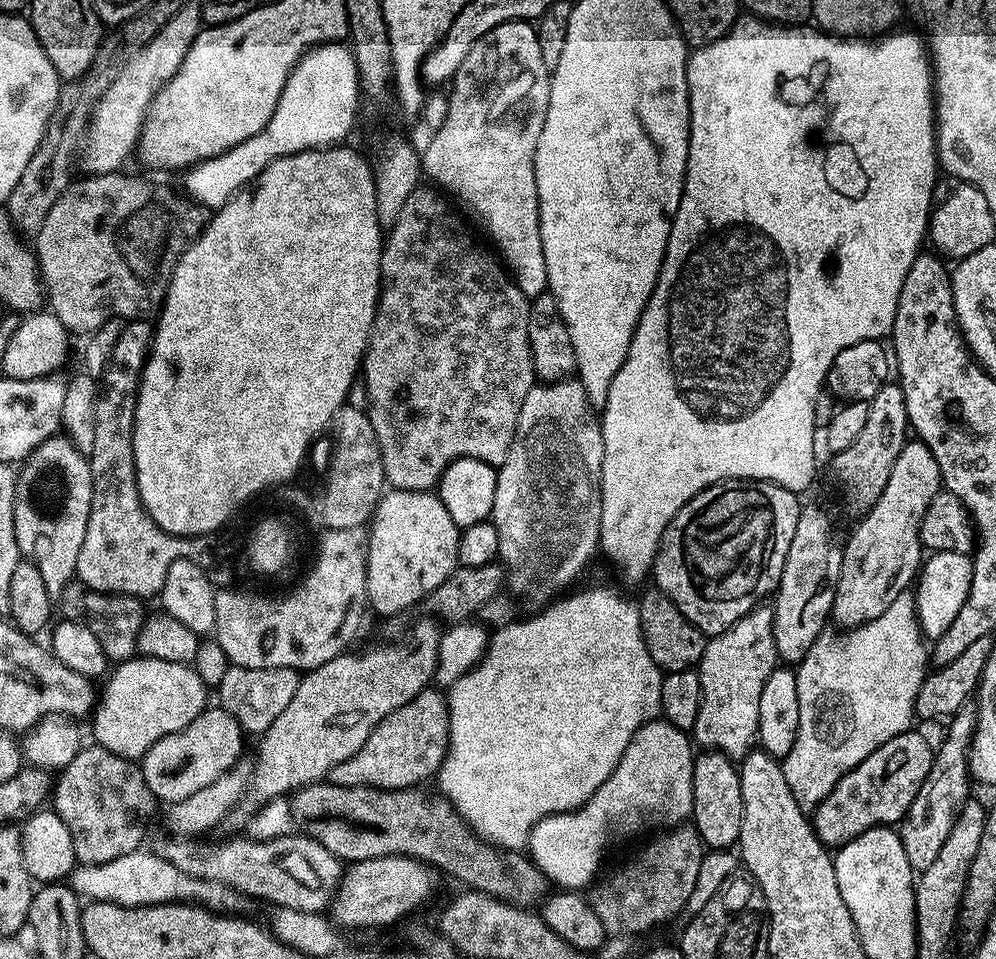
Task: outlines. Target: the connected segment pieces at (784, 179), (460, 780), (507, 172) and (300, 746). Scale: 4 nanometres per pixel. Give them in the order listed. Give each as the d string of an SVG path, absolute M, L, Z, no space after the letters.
M740 18L740 19L737 19L737 21L736 21L736 23L735 23L735 24L733 24L733 26L732 26L732 28L731 28L731 29L730 29L730 30L729 30L729 31L728 31L728 32L727 32L727 33L726 33L726 35L725 35L725 36L723 36L723 37L722 37L722 38L718 38L718 39L717 39L717 40L715 40L715 41L714 41L714 42L710 42L710 43L709 43L709 44L702 44L702 45L699 45L699 46L696 46L696 47L693 47L693 48L692 48L692 49L691 49L691 52L690 52L690 55L689 55L689 58L688 58L688 65L687 65L687 66L686 66L686 86L687 86L687 87L688 87L688 101L689 101L689 102L690 102L690 126L689 126L689 127L688 127L688 172L687 172L687 173L686 173L686 174L685 174L685 175L684 175L684 189L683 189L683 190L682 190L682 198L681 198L681 199L680 199L680 201L679 201L679 202L678 202L678 210L677 210L677 211L676 211L676 216L675 216L675 218L674 218L674 219L672 219L672 229L671 229L671 230L670 230L670 238L669 238L669 239L668 239L668 245L667 245L667 246L666 246L666 254L665 254L665 255L664 255L664 261L663 261L663 262L662 262L662 266L661 266L661 267L660 267L660 273L659 273L659 274L658 274L658 282L657 282L657 283L656 283L656 285L655 285L655 286L654 286L654 290L653 290L653 291L652 291L652 293L651 293L651 294L650 294L650 298L649 298L649 299L648 299L648 304L647 304L647 305L646 305L646 306L645 306L645 308L644 308L644 313L642 313L642 314L641 314L641 315L640 315L640 321L638 321L638 322L637 322L637 323L636 323L636 329L635 329L635 330L634 330L634 334L633 334L633 335L632 335L632 341L631 341L631 342L630 342L630 350L629 350L629 351L628 351L628 357L627 357L627 358L626 358L626 362L622 362L622 366L621 366L621 367L620 367L620 369L619 369L619 370L618 370L618 374L614 374L614 382L610 382L610 394L609 394L609 395L608 395L608 397L607 397L607 398L606 398L606 406L605 406L605 407L604 407L604 408L603 408L603 410L602 410L602 427L603 427L603 430L604 430L604 461L603 461L603 462L602 462L602 482L601 482L601 483L600 483L600 493L601 493L601 494L602 494L602 522L601 522L601 523L600 523L600 546L599 546L599 551L600 551L600 552L601 552L601 553L602 553L602 556L603 556L603 552L604 552L604 556L605 556L605 558L606 558L606 559L608 559L608 560L609 560L609 562L610 562L610 563L612 563L612 564L620 564L620 576L621 576L621 578L622 578L622 579L624 579L624 580L629 580L629 582L630 582L630 583L632 583L632 584L636 584L636 583L638 583L638 582L639 582L639 580L644 580L644 579L646 579L646 578L647 578L647 579L649 579L649 576L650 576L650 573L651 573L651 570L652 570L652 566L653 566L653 564L655 564L655 563L656 563L656 552L657 552L657 551L658 551L658 549L660 549L660 539L661 539L661 538L662 538L662 534L663 534L663 533L664 533L664 531L665 531L665 530L666 530L666 526L670 526L670 522L671 522L671 521L672 521L672 519L674 519L674 517L676 517L676 515L677 515L677 514L678 514L678 510L682 510L682 506L683 506L683 505L684 505L684 504L685 504L685 503L686 503L686 502L690 502L690 498L694 498L694 497L695 497L695 496L696 496L696 495L697 495L697 494L698 494L698 493L699 493L699 492L701 492L701 491L702 491L702 490L706 490L706 489L707 489L707 488L709 488L709 486L710 486L710 485L711 485L711 484L719 484L719 483L720 483L720 481L721 481L721 480L771 480L771 481L772 481L772 483L774 483L774 484L777 484L777 485L778 485L778 486L782 486L782 487L783 487L783 488L785 488L785 489L786 489L786 490L790 490L790 491L791 491L791 492L794 492L794 493L797 493L797 494L803 494L803 492L804 492L804 491L806 491L806 490L807 490L807 488L808 488L808 487L810 487L810 486L811 486L811 484L812 484L812 479L814 479L814 478L815 478L815 476L816 476L816 435L818 435L818 429L817 429L817 426L816 426L816 423L815 423L815 422L814 422L814 398L818 398L818 394L819 394L819 393L820 393L820 392L821 392L821 391L822 391L822 389L823 389L823 388L824 388L824 387L825 387L825 384L826 384L826 381L827 381L827 378L828 378L828 371L829 371L829 370L830 370L830 366L831 366L831 365L832 365L832 363L833 363L833 362L834 362L834 358L838 358L838 354L839 354L839 353L840 353L840 352L841 352L841 351L842 351L842 350L846 350L846 346L854 346L854 345L855 345L855 344L857 344L857 343L858 343L858 342L862 342L862 341L863 341L863 340L879 340L879 341L883 341L883 340L884 340L884 339L885 339L885 337L887 337L887 336L888 336L888 335L889 335L889 333L891 333L891 331L892 331L892 323L893 323L893 322L894 322L894 314L895 314L895 313L896 313L896 307L897 307L897 306L898 306L898 294L899 294L899 293L900 293L900 291L901 291L901 290L902 290L902 282L903 282L903 281L904 281L904 279L905 279L905 278L906 278L906 274L907 274L907 273L908 273L908 271L909 271L909 270L910 270L910 266L911 266L911 265L912 265L912 263L913 263L913 262L914 262L914 258L915 258L915 257L916 257L916 256L919 256L919 255L920 255L920 253L921 253L921 251L922 251L922 249L923 249L923 248L924 248L924 247L925 247L925 244L926 244L926 237L927 237L927 236L928 236L928 235L929 235L929 232L930 232L930 217L931 217L931 214L932 214L932 209L933 209L933 207L934 207L934 199L933 199L933 200L932 200L932 195L934 195L934 194L935 194L935 192L936 192L936 172L937 172L937 173L938 173L938 161L937 161L937 158L936 158L936 101L935 101L935 99L934 99L934 77L933 77L933 74L932 74L932 61L931 61L931 59L930 59L930 57L929 57L929 54L928 54L928 50L927 50L927 47L926 47L926 44L925 44L925 41L924 41L924 40L923 40L923 39L921 39L921 37L920 37L920 36L919 36L919 35L917 35L917 36L918 36L918 37L916 37L916 36L915 36L915 34L914 34L914 33L912 33L912 32L896 32L896 31L897 31L897 30L892 30L892 31L889 31L889 32L888 32L888 33L887 33L887 34L884 34L884 35L881 35L881 36L880 36L880 37L879 37L879 38L872 38L872 39L868 39L868 38L841 38L841 37L838 37L838 36L834 36L834 35L831 35L831 34L829 34L829 33L827 33L827 32L825 32L825 31L823 31L823 30L815 30L815 31L816 31L816 32L807 32L807 31L808 31L808 30L809 30L809 29L808 29L808 28L807 28L807 27L804 27L804 26L777 26L777 25L775 25L775 24L773 24L773 23L771 23L771 22L765 22L765 21L763 21L763 20L761 20L761 19L759 19L759 18L747 18L747 19L748 19L748 20L744 20L744 18Z
M592 588L589 592L576 592L565 600L557 599L547 606L541 607L537 616L529 620L513 622L504 628L497 628L491 633L490 643L484 656L475 668L469 669L464 676L454 681L447 689L448 717L450 718L450 734L448 735L448 753L438 773L439 791L453 806L456 812L476 832L481 840L495 844L498 848L520 850L527 845L528 835L542 818L553 816L559 812L573 812L580 808L610 778L614 766L622 758L626 746L630 746L630 738L634 738L643 724L661 715L662 682L664 677L660 667L650 658L646 650L646 642L640 625L640 610L635 599L627 600L620 592L612 588Z
M527 20L503 21L478 42L474 42L470 54L466 54L466 62L462 62L451 81L452 92L447 93L446 122L433 131L436 133L432 141L422 148L423 175L427 179L429 176L433 185L441 184L436 186L449 197L457 196L464 203L465 210L492 239L491 247L506 265L518 290L522 290L522 294L529 298L548 291L548 259L546 254L542 254L540 233L536 147L546 122L551 85L550 70L546 62L542 62L542 50L538 50L535 27Z
M435 619L420 620L408 632L405 640L396 640L393 644L380 644L377 648L368 648L365 652L345 651L335 656L322 666L305 671L300 677L298 690L294 690L294 698L290 698L290 706L270 722L270 726L259 737L260 749L254 755L252 780L243 800L236 805L232 813L223 822L229 833L236 834L247 829L248 819L256 809L263 808L271 800L287 797L308 784L319 784L327 777L338 762L346 762L350 754L358 754L362 750L362 742L370 738L370 734L398 706L406 706L410 698L414 698L424 688L433 683L436 664L439 661L439 644L442 628Z

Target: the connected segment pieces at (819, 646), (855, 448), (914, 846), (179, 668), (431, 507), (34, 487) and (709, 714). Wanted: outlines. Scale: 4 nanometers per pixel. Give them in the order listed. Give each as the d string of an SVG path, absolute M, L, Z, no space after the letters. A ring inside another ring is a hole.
M905 591L894 598L889 609L872 622L834 632L825 629L806 658L795 669L798 687L798 730L781 768L791 793L805 810L815 809L841 777L869 757L890 738L911 729L918 690L928 673L928 648L916 616L915 597Z
M884 383L878 394L874 394L874 398L867 401L867 406L866 423L858 430L858 438L854 438L850 446L831 457L832 476L844 491L845 506L856 512L855 514L868 512L874 502L878 502L882 490L886 490L890 470L894 470L894 462L898 462L898 454L902 454L910 439L906 402L899 383Z
M969 702L961 706L947 721L948 733L940 745L935 745L930 774L926 774L918 794L914 794L914 802L910 802L910 810L906 810L898 825L902 847L906 850L906 859L910 862L913 873L924 872L926 866L931 866L938 859L942 842L946 842L946 834L952 829L952 822L956 819L960 805L969 799L968 747L972 745L972 735L976 729L977 711L977 705Z
M138 654L119 661L115 668L109 673L106 688L93 711L92 732L99 747L120 757L143 759L154 742L184 729L208 706L208 685L191 665Z
M399 490L385 491L372 513L370 527L366 536L366 600L380 616L396 616L407 608L412 608L416 603L431 596L432 591L446 578L452 575L458 567L456 551L460 541L461 529L456 527L454 518L440 501L439 495L431 491L426 492L401 492Z
M57 434L37 446L18 468L16 493L14 494L14 538L18 538L18 550L23 559L29 560L42 573L42 582L53 598L76 576L78 554L82 538L86 538L86 526L90 522L92 505L92 465L85 453L78 451L68 437Z
M758 606L732 628L711 637L704 645L698 665L702 682L702 702L691 735L701 749L721 752L723 756L743 758L753 751L758 737L758 698L766 678L778 666L774 646L773 609Z

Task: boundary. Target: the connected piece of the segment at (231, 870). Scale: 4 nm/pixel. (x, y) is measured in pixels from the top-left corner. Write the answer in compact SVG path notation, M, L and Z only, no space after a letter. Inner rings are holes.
M303 834L279 836L273 840L228 838L221 844L199 844L196 838L168 838L154 848L163 858L194 878L227 884L245 897L265 900L268 906L323 913L340 887L342 861L326 846Z

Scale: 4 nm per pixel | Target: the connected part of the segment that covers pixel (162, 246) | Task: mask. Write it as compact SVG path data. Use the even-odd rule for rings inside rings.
M120 170L88 174L85 175L85 180L77 179L69 184L68 189L58 198L58 202L54 202L54 206L50 206L50 214L46 214L42 226L34 234L36 266L46 297L47 311L53 312L58 318L58 322L62 322L62 326L68 328L69 333L84 332L83 334L90 334L98 326L102 326L102 322L106 322L110 318L122 318L127 322L143 320L159 313L164 304L164 295L168 292L168 279L172 277L176 263L182 258L185 250L200 237L200 233L204 231L210 219L209 209L205 208L203 204L196 203L187 195L181 194L179 191L176 193L174 189L167 188L164 184L155 184L152 180L139 180L136 176L123 176L124 174Z

